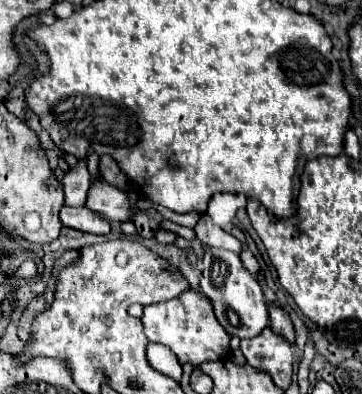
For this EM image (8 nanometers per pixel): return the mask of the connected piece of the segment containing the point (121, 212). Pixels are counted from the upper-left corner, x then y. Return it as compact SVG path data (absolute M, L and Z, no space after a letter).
M91 153L87 157L87 167L91 173L91 187L87 193L87 203L85 207L99 213L101 217L109 219L109 221L127 221L133 217L131 213L131 205L127 199L127 193L111 187L99 171L99 155Z

